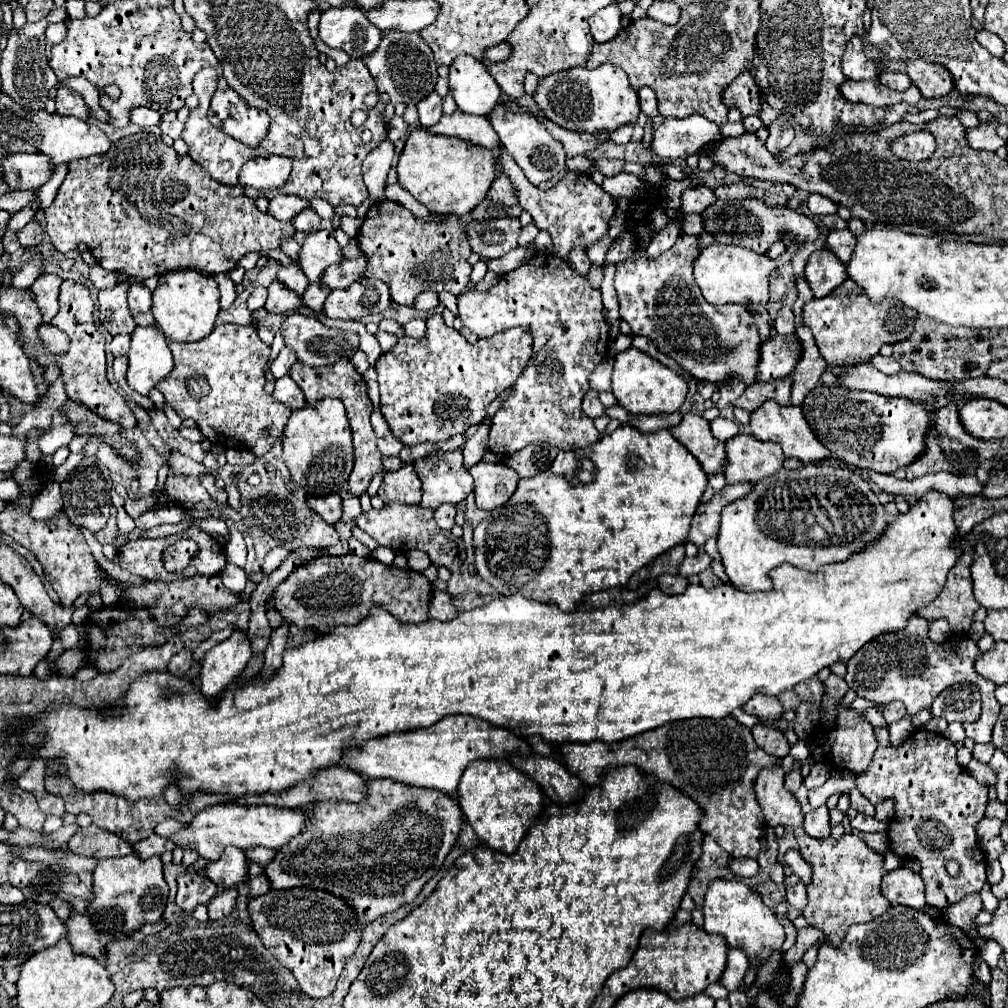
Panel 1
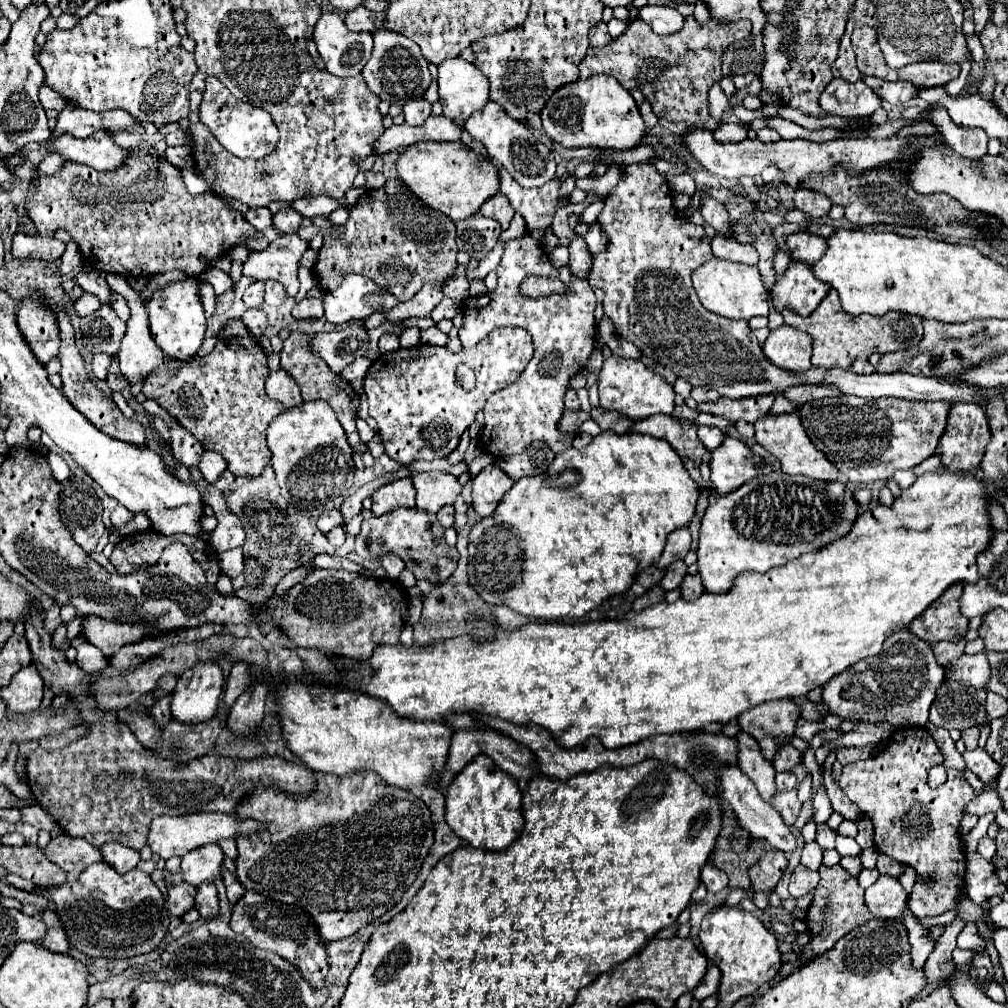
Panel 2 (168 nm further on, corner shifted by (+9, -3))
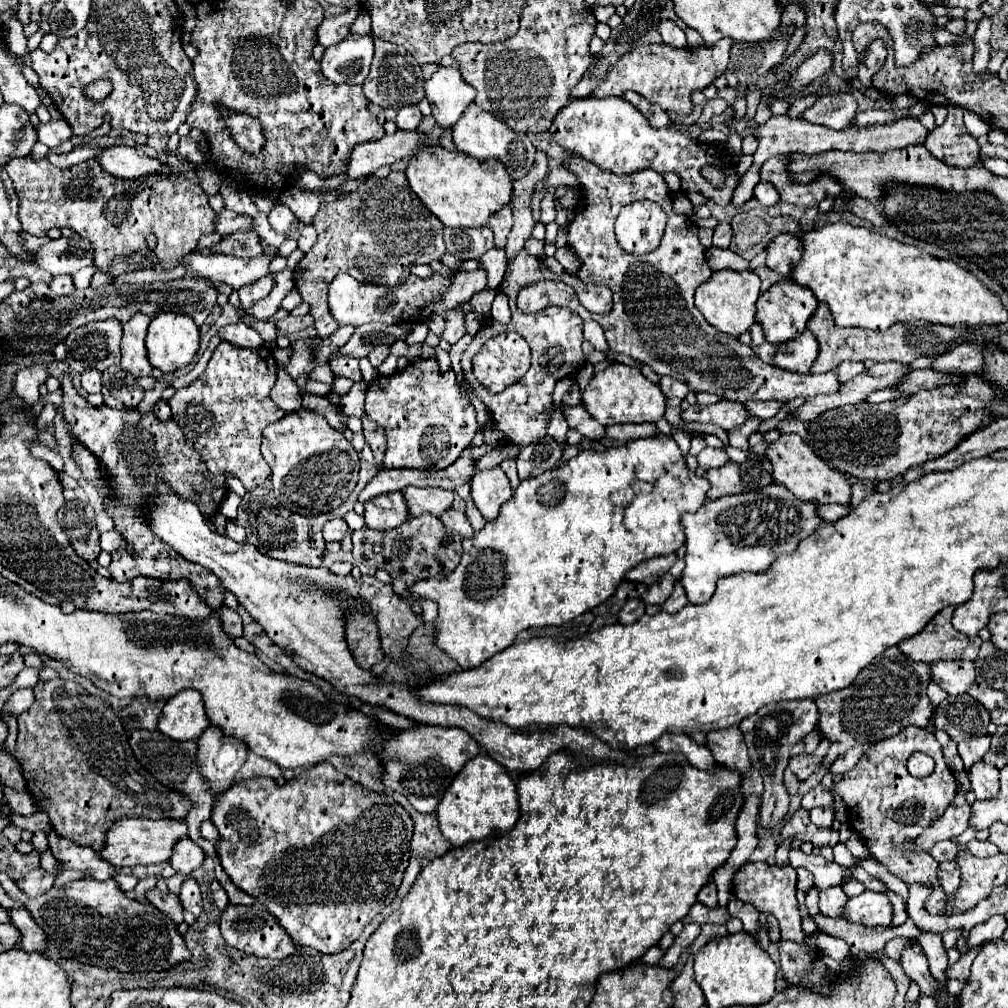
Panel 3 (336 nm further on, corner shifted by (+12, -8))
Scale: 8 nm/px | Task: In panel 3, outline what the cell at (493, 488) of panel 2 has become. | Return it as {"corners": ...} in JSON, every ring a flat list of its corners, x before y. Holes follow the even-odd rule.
{"corners":[[502,468,476,472,472,478,472,500,484,520,494,520,500,506,512,496,512,486]]}

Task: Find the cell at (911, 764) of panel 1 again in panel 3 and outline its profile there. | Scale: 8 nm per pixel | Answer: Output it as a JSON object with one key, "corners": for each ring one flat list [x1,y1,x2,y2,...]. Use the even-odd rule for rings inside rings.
{"corners":[[902,728,896,736,884,738,876,742,864,758,842,776,840,782,834,782,832,790,840,794,844,804,848,806,848,818,852,828,866,840,870,856,884,864,890,872,902,878,906,884,912,882,932,882,934,890,926,902,926,910,930,914,944,914,946,894,938,880,938,862,930,856,930,852,912,852,912,842,930,828,938,816,942,816,944,808,956,796,956,780,954,772,948,768,942,756,942,746,936,736,926,728],[912,752,924,752,934,758,936,768,926,778,916,778,908,772,906,762]]}

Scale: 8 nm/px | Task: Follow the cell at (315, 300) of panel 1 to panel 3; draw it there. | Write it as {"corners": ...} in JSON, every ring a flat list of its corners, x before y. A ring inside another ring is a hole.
{"corners":[[306,314,306,316,288,316,284,320,280,320,278,324,278,330,282,330,284,334,290,334,290,332,298,332,302,328,308,328,308,326,314,326,314,318,312,314]]}

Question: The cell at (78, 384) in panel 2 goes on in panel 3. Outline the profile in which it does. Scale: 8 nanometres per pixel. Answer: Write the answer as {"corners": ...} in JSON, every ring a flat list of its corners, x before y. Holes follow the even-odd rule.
{"corners":[[68,372,62,376,62,394,64,394,64,420,72,436,76,436,86,448,100,456,100,462,108,470,114,488,114,500,104,500,106,512,114,518,116,528,124,534,126,542,134,548,134,554,128,550,112,552,112,564,108,572,116,582,130,582,134,576,144,574,152,578,188,578,192,586,200,592,206,604,212,610,218,610,224,600,224,588,216,580,214,572,200,568,198,564,190,564,168,544,162,544,148,532,148,526,140,518,140,508,154,496,154,486,160,480,166,480,172,490,200,506,206,516,212,516,224,496,228,494,228,486,224,476,214,476,208,472,206,464,196,456,196,450,184,440,180,426,174,420,158,422,154,412,142,414,138,410,96,410,88,404,84,396,80,396,72,384]]}

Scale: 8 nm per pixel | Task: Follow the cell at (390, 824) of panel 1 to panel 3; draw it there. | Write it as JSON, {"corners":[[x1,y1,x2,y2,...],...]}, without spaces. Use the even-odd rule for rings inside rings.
{"corners":[[318,764,316,768,308,768,300,776,288,780,284,786,278,786,276,780,272,780,272,778,252,778,252,780,234,784,214,802,212,822,220,832,220,844,216,846,216,850,218,850,224,870,232,878,232,882,238,888,242,888,246,894,254,896,260,904,264,904,272,912,272,916,280,918,282,928,286,928,286,932,292,936,292,940,296,944,314,948,324,954,336,954,336,952,342,952,344,948,348,948,362,934,366,924,390,904,390,892,392,892,392,896,396,896,402,876,404,876,402,872,408,868,410,840,412,840,412,830,414,830,410,814,392,796,388,796,384,792,374,792,374,790,350,780,346,774,338,772,332,764],[260,882,264,882,272,894,262,894]]}

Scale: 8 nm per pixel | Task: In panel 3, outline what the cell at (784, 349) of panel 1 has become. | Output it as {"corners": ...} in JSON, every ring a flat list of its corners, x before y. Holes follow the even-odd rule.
{"corners":[[804,330,794,340,788,340,786,344,778,346,774,366,788,368,790,372,798,374,808,374,816,356,818,356,818,342,810,330]]}

